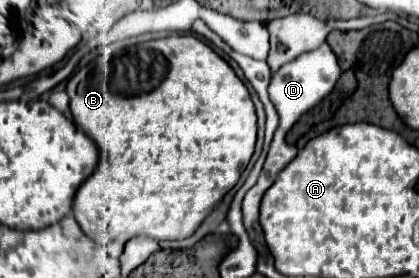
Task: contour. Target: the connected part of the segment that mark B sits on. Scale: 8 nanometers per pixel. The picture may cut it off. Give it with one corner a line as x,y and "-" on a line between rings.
173,35
167,39
139,43
139,45
127,47
127,49
121,49
121,51
113,51
113,47
107,47
107,49
103,49
103,53
105,53
105,57
99,57
95,63
89,63
87,67
79,69
67,81
67,95
71,99
69,107
71,107
73,121
81,127
81,131
85,135
89,135
99,145
101,153
105,153
105,157
107,157
107,161
99,161
97,171
79,187
75,201
73,201
73,215
87,237
91,237
97,245
105,247
111,257
119,257
125,241
135,235
147,235
157,241
185,239
201,225
201,221
211,213
213,205
217,201
221,201
229,189
233,189
233,185
239,181
243,169
247,167
247,163
253,155
253,149
255,149
255,139
257,139
257,115
255,115
255,107
253,107
247,87
235,75
231,65
227,61
223,61
209,45
205,45
203,41
199,41
193,35

